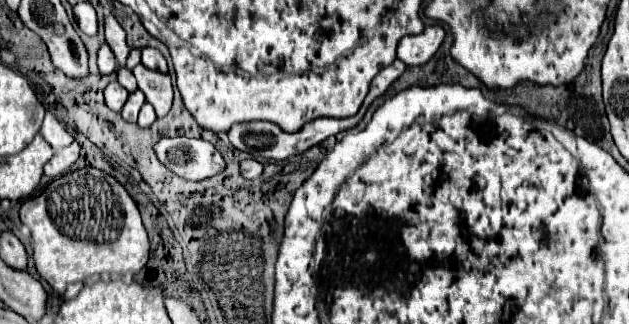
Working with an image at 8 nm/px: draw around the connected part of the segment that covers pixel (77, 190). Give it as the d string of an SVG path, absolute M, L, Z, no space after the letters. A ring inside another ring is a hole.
M97 168L75 170L75 172L69 172L69 174L53 180L39 196L23 202L19 217L23 224L27 224L31 228L33 260L35 260L35 268L37 268L39 276L45 278L57 294L64 294L63 302L77 296L76 283L73 282L83 282L85 278L91 276L89 281L80 284L78 292L83 286L95 284L99 280L105 282L123 280L125 284L131 284L135 281L137 272L147 264L149 238L147 238L145 226L141 222L141 214L139 214L133 198L113 176L109 176Z

